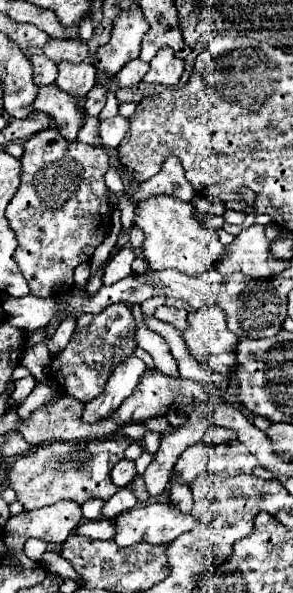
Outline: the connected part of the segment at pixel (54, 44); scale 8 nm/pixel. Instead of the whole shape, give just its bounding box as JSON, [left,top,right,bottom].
[45,39,89,63]

